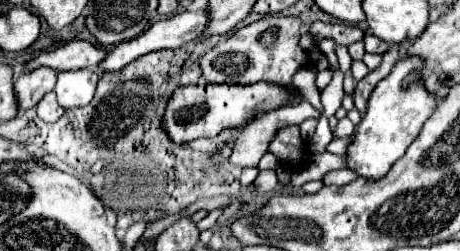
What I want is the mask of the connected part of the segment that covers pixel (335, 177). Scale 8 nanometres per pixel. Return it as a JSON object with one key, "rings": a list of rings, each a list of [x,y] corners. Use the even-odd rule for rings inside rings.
{"rings":[[[342,168],[342,170],[332,170],[332,172],[328,172],[328,174],[322,178],[322,182],[324,182],[326,186],[330,186],[330,184],[344,186],[344,184],[350,184],[354,178],[356,178],[356,174],[354,174],[354,172],[350,172],[350,170]]]}

